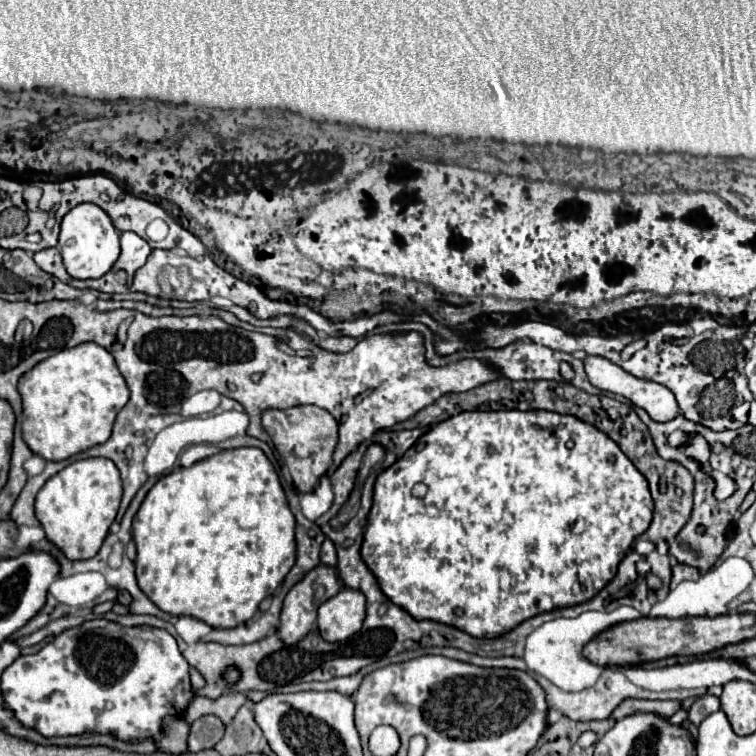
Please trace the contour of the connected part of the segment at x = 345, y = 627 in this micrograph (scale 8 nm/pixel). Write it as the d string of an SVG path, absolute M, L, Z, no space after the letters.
M341 588L319 606L317 628L327 642L341 642L361 630L365 620L365 596L353 588Z

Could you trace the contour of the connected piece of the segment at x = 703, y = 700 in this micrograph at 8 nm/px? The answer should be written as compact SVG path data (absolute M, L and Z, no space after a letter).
M705 694L705 696L701 696L701 698L697 698L697 700L693 702L693 706L691 706L691 710L689 710L689 720L691 720L693 724L701 724L703 718L707 718L707 716L713 714L713 712L717 712L719 708L721 708L719 698L717 698L717 696L711 696L711 694Z

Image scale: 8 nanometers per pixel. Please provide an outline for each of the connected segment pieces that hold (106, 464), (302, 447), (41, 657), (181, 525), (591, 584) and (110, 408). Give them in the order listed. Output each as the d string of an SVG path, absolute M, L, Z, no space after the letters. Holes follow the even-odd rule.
M85 458L65 466L61 472L51 476L37 494L35 514L41 522L47 538L57 544L67 558L85 560L93 558L105 536L109 534L109 526L113 524L119 502L121 502L121 478L117 466L105 458Z
M293 406L285 410L269 408L263 412L261 422L273 440L275 450L283 456L295 488L299 492L313 490L313 484L317 484L331 466L331 456L337 444L337 420L319 406Z
M91 620L65 630L41 652L19 656L9 668L5 668L1 676L1 692L7 708L11 708L25 726L35 728L43 736L109 732L121 740L137 740L145 736L157 740L161 736L163 716L173 712L171 708L177 708L177 716L181 716L195 696L189 684L189 664L169 632L149 626L125 628L107 620Z
M233 448L233 450L221 450L215 456L209 456L205 460L195 462L189 468L175 468L171 474L161 476L155 486L147 492L141 508L137 510L133 518L133 540L137 544L137 560L135 560L135 574L139 588L153 600L163 612L173 616L193 616L203 622L207 622L213 628L235 628L237 624L245 624L259 608L259 602L273 594L275 588L283 582L285 574L295 564L295 516L291 514L287 506L285 492L279 484L279 476L269 462L269 458L259 448Z
M545 410L461 412L429 428L421 436L421 440L417 440L393 466L389 466L377 476L373 506L369 512L369 524L361 546L361 558L375 574L383 594L393 604L407 610L415 620L435 620L435 622L455 626L475 638L495 638L519 626L523 620L537 616L539 612L591 600L617 574L617 566L633 546L635 538L649 528L651 516L653 516L653 500L645 476L641 476L641 472L637 472L633 462L617 448L617 444L609 440L605 432L593 428L593 424L585 424L575 416L561 416L557 412L545 412ZM569 440L573 440L573 448L567 448ZM417 482L425 482L429 488L423 498L415 498L411 494L411 488Z
M95 342L65 348L35 364L19 380L23 398L23 440L45 460L59 462L109 440L115 416L129 400L129 388L113 356Z

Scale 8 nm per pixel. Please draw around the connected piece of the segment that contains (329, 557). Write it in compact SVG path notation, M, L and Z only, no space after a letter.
M329 538L321 546L321 562L327 564L327 566L335 566L337 564L337 552L335 552L335 546L333 546L333 542Z

